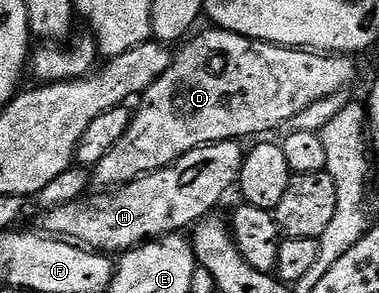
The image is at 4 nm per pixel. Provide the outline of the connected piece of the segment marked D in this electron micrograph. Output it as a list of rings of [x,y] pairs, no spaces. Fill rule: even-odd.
[[[209,27],[206,33],[199,33],[186,40],[180,46],[181,50],[176,50],[167,71],[163,71],[163,75],[151,83],[146,93],[140,94],[141,106],[137,113],[135,109],[130,116],[127,131],[123,131],[115,147],[111,147],[111,151],[107,151],[107,155],[103,155],[103,159],[92,170],[92,180],[96,184],[98,181],[102,190],[109,191],[147,173],[167,169],[183,155],[204,145],[214,145],[220,141],[240,142],[241,137],[257,137],[260,133],[269,133],[279,127],[281,129],[313,103],[335,95],[336,92],[348,90],[349,84],[357,77],[357,65],[353,62],[356,60],[349,55],[286,49],[284,45],[252,41],[250,37],[240,37],[216,27]]]

